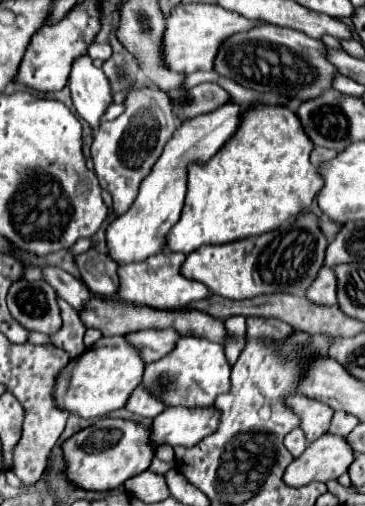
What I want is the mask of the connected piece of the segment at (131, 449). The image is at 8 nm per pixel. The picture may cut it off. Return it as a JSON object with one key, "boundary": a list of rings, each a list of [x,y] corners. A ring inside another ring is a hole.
{"boundary":[[[101,418],[89,428],[77,432],[63,444],[65,460],[69,464],[67,478],[85,490],[111,490],[121,486],[131,476],[149,468],[155,458],[155,444],[151,442],[151,428],[119,418]]]}

